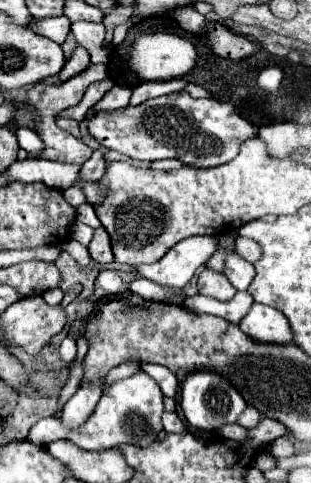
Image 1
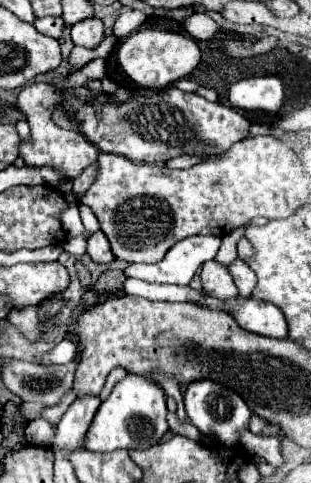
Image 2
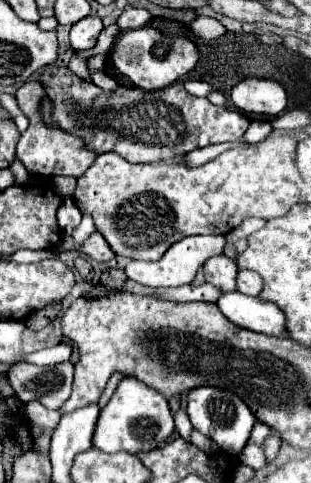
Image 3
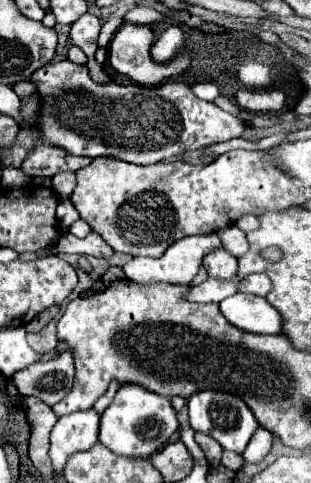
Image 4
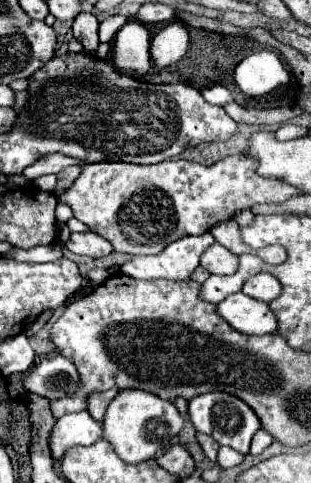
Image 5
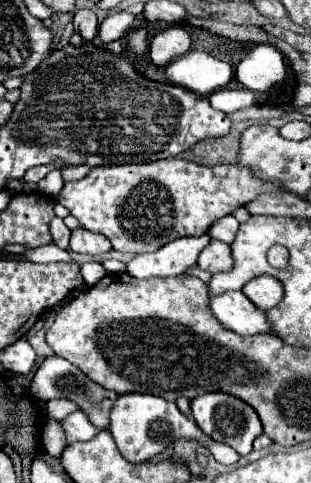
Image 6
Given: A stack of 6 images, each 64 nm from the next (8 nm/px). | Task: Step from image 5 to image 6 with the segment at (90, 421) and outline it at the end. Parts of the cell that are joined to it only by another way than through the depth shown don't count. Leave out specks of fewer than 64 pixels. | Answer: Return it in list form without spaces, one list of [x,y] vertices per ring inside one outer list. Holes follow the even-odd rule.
[[[82,410],[68,414],[66,420],[60,422],[60,426],[66,434],[66,444],[74,444],[80,440],[92,440],[100,432],[100,428],[96,428]]]

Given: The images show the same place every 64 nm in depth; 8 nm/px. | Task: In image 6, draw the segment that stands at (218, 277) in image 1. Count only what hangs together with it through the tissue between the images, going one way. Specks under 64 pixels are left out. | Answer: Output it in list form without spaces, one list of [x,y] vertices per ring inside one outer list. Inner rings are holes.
[[[212,240],[200,254],[198,258],[198,266],[202,270],[208,270],[210,274],[218,274],[218,272],[228,272],[234,266],[232,260],[232,252],[230,246],[220,242],[220,240]]]

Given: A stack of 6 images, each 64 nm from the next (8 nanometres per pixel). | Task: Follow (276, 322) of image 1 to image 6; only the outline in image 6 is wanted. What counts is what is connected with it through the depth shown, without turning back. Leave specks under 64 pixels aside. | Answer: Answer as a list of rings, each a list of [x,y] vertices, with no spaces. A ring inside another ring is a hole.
[[[226,292],[224,296],[216,296],[210,300],[210,308],[220,324],[236,334],[270,332],[266,312],[256,308],[256,304],[252,304],[242,292]]]

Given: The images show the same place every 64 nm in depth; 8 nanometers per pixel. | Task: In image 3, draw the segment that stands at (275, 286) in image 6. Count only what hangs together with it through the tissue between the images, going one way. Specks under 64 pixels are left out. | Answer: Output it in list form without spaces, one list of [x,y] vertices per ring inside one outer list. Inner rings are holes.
[[[238,270],[236,282],[238,282],[238,292],[248,294],[248,296],[258,296],[260,294],[262,280],[260,280],[260,276],[256,272],[252,272],[252,270]]]

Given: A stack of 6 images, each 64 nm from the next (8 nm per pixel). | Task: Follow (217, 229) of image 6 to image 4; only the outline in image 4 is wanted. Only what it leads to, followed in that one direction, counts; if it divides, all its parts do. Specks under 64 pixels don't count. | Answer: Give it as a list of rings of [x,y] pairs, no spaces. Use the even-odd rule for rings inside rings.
[[[228,226],[228,228],[220,230],[220,232],[218,232],[218,236],[222,238],[224,248],[226,248],[232,256],[240,258],[240,256],[244,256],[244,252],[248,252],[246,234],[244,234],[238,226]]]

